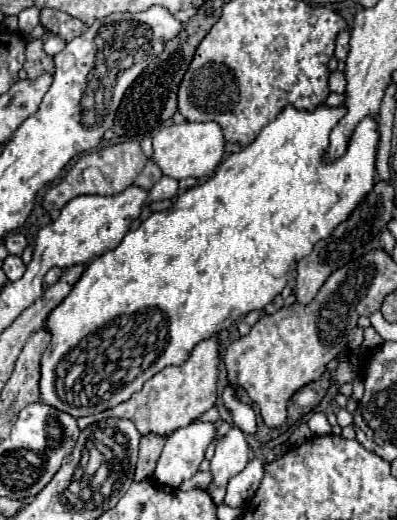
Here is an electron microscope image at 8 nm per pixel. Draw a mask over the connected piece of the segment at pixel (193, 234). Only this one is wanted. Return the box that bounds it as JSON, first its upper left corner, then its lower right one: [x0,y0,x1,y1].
[41,104,379,418]

